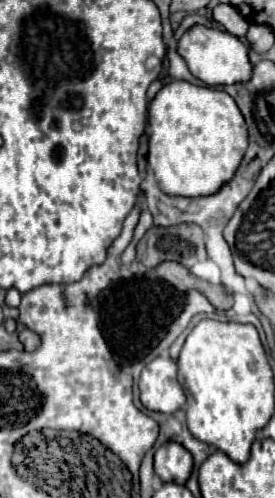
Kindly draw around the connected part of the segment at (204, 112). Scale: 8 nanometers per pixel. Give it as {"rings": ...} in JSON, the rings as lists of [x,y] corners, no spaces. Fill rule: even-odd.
{"rings":[[[187,81],[167,83],[149,105],[149,153],[147,161],[165,195],[171,197],[207,197],[229,183],[247,149],[247,125],[233,101],[221,89],[191,85]]]}

